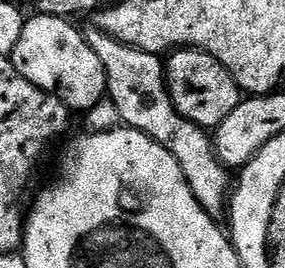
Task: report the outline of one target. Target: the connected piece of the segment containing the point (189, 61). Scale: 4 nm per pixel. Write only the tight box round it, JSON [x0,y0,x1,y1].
[165,49,243,129]

